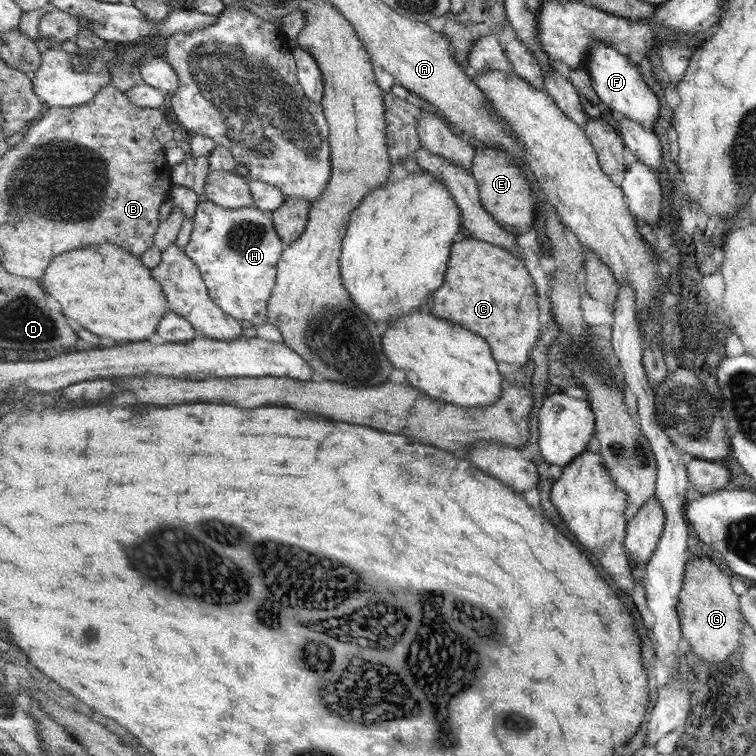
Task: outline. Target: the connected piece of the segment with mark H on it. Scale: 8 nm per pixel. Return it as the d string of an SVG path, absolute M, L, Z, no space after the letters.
M211 200L200 202L194 220L194 229L190 244L185 247L186 253L197 263L208 286L211 298L233 318L249 321L254 326L267 324L268 307L274 288L278 284L278 264L282 252L289 247L279 236L274 227L274 219L269 218L259 207L238 208L231 210L223 208Z

